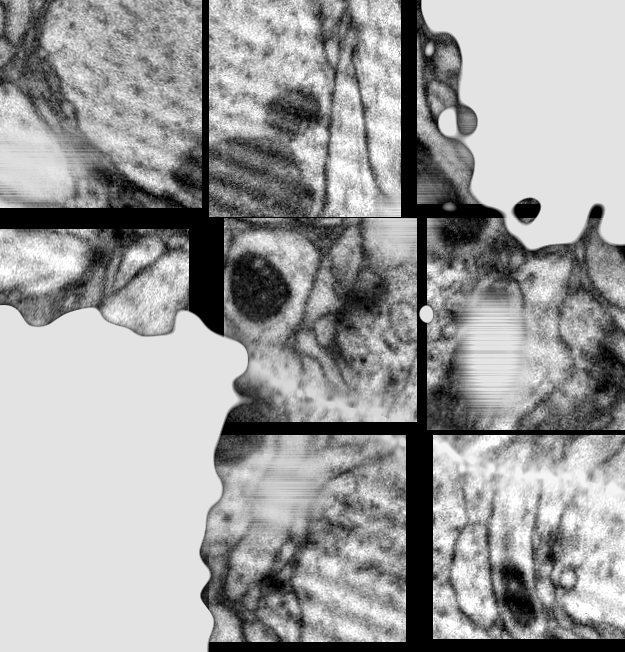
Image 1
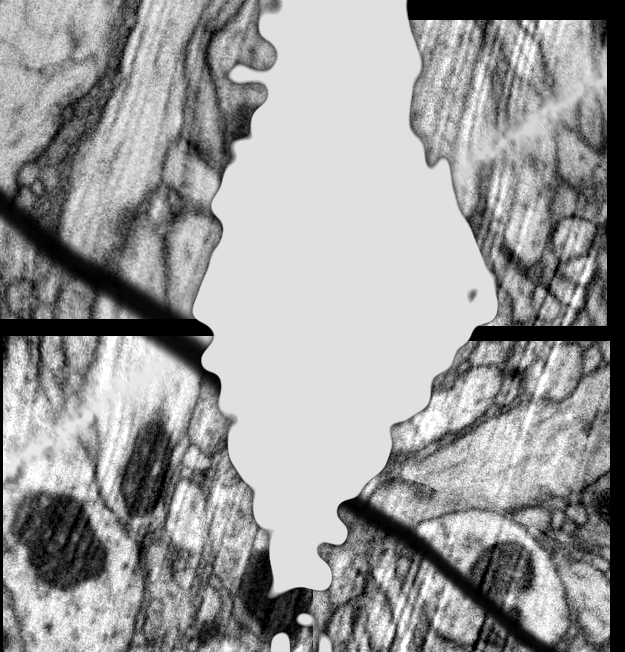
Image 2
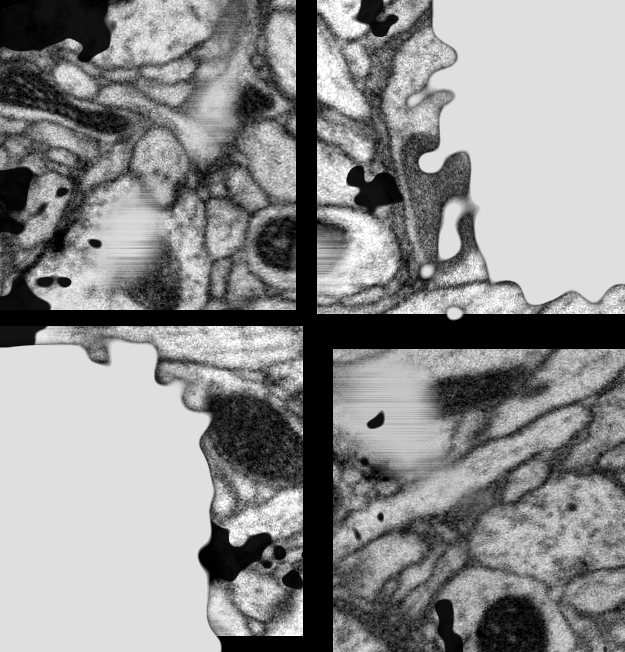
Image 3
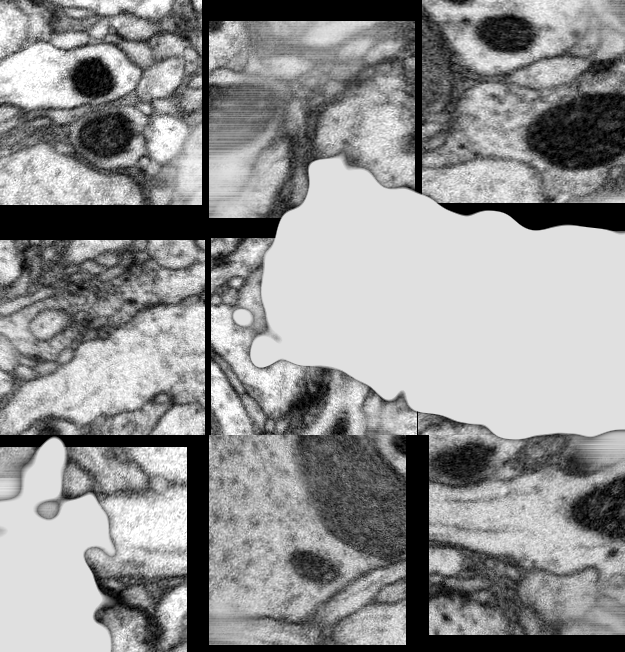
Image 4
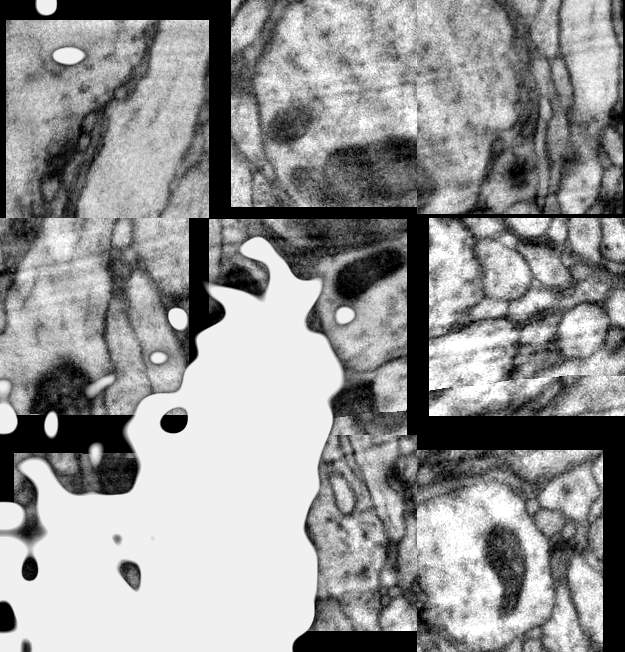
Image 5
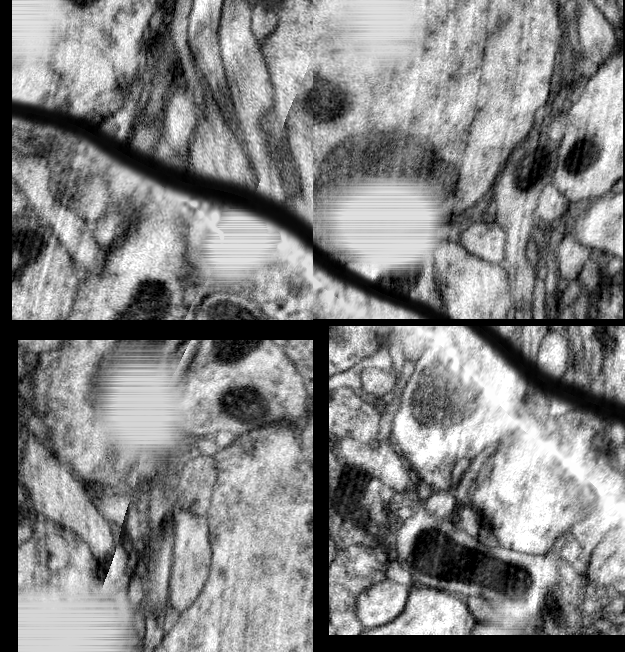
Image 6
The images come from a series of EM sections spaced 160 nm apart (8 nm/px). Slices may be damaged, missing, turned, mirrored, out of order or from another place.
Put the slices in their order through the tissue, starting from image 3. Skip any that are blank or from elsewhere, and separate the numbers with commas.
3, 1, 6, 4, 5, 2

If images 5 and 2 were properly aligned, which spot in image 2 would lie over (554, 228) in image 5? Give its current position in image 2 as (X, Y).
(536, 276)

